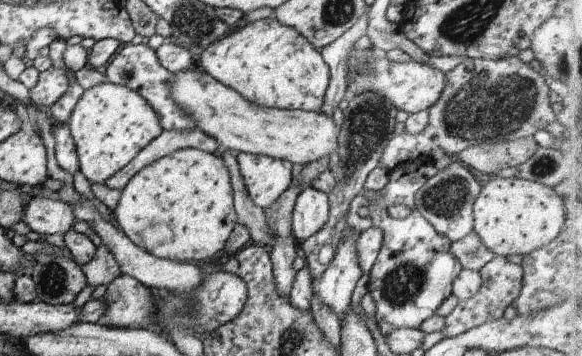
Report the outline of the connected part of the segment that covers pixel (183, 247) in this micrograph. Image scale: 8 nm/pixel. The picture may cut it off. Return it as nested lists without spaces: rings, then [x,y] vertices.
[[[196,148],[176,150],[142,168],[121,191],[118,206],[112,212],[115,223],[138,248],[163,259],[185,263],[208,260],[223,250],[236,226],[230,173],[218,153]]]

